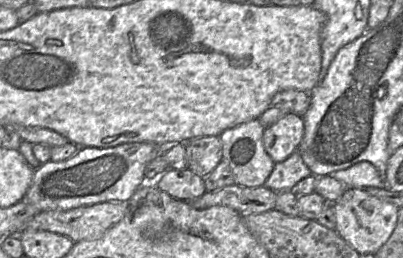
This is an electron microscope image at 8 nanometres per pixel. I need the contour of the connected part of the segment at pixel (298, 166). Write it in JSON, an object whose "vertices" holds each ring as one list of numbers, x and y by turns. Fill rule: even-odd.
{"vertices":[[295,151,285,161,275,163,272,173,264,183,264,187,277,193,294,190,300,180,310,175,312,175,312,172,303,162,300,153]]}

